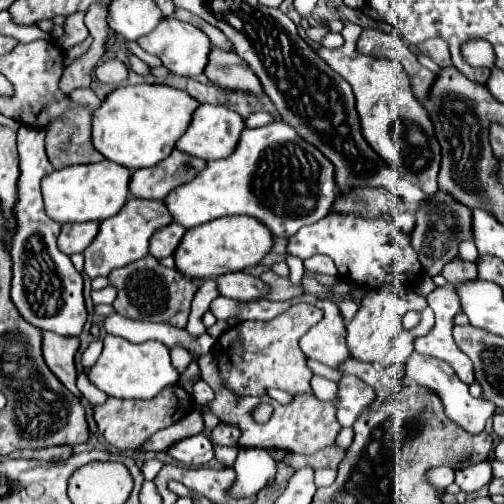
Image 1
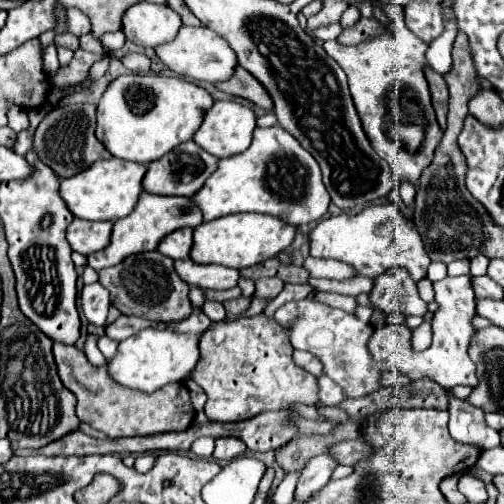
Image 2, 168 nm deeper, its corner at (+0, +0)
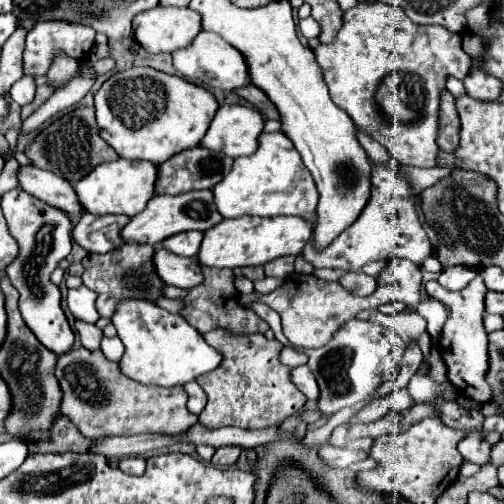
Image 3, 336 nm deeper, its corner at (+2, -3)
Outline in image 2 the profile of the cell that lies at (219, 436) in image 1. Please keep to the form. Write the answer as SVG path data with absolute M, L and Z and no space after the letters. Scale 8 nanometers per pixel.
M217 438L213 458L215 460L233 460L233 458L245 454L245 450L247 450L247 446L235 438Z

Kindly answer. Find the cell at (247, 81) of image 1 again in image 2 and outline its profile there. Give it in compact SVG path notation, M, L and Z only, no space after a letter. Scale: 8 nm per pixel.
M237 68L235 76L223 84L215 84L221 92L233 94L233 96L241 96L251 100L253 104L265 108L265 110L273 110L273 100L267 94L267 90L259 84L259 80L255 80L255 76L251 76L245 68Z

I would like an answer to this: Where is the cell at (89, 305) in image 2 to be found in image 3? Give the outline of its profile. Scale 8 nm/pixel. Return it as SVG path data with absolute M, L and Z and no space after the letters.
M81 285L79 289L69 289L67 295L67 305L75 319L81 319L85 323L97 323L99 311L95 307L97 297L89 287Z

